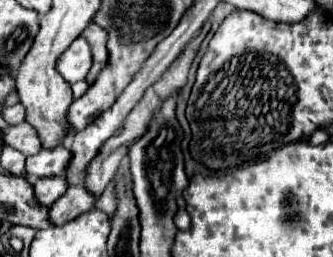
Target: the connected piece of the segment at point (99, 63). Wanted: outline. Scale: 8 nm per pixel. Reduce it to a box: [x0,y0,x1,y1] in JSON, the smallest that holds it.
[82,23,110,83]

